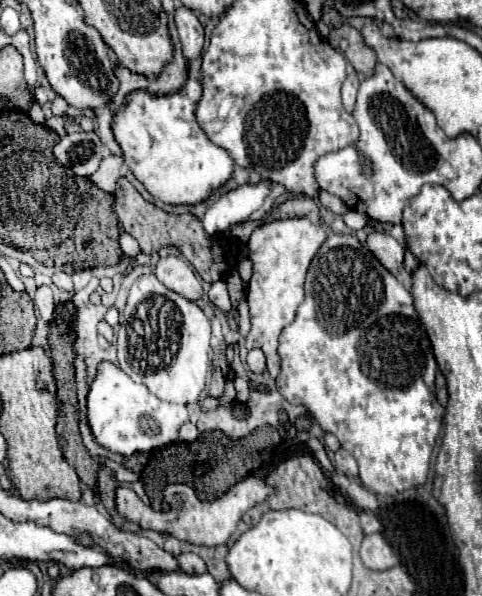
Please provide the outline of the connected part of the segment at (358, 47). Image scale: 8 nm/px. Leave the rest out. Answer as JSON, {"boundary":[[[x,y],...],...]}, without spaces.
{"boundary":[[[343,25],[343,27],[331,31],[329,43],[333,47],[337,47],[341,39],[347,39],[349,41],[349,47],[343,51],[345,59],[355,67],[355,71],[363,71],[365,77],[371,77],[373,71],[375,71],[377,59],[375,59],[375,51],[365,45],[363,35],[357,29],[353,29],[349,25]]]}

